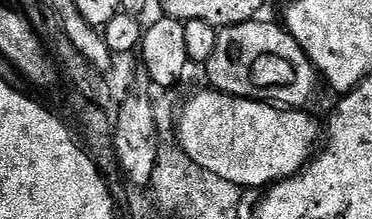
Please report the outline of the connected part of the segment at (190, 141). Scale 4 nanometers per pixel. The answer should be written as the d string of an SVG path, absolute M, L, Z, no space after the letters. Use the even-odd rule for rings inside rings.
M208 90L209 92L197 92L185 105L178 111L175 116L175 133L177 132L176 147L187 154L187 158L191 158L191 162L195 162L195 166L203 166L203 170L211 170L211 174L219 174L219 178L227 178L227 182L235 182L235 186L239 186L243 190L249 188L268 189L279 180L286 180L297 175L305 167L309 165L309 161L313 159L318 151L319 145L323 140L323 128L317 125L317 120L313 116L308 116L305 110L290 110L284 106L278 106L263 100L248 100L246 96L228 96L226 92L216 90Z

